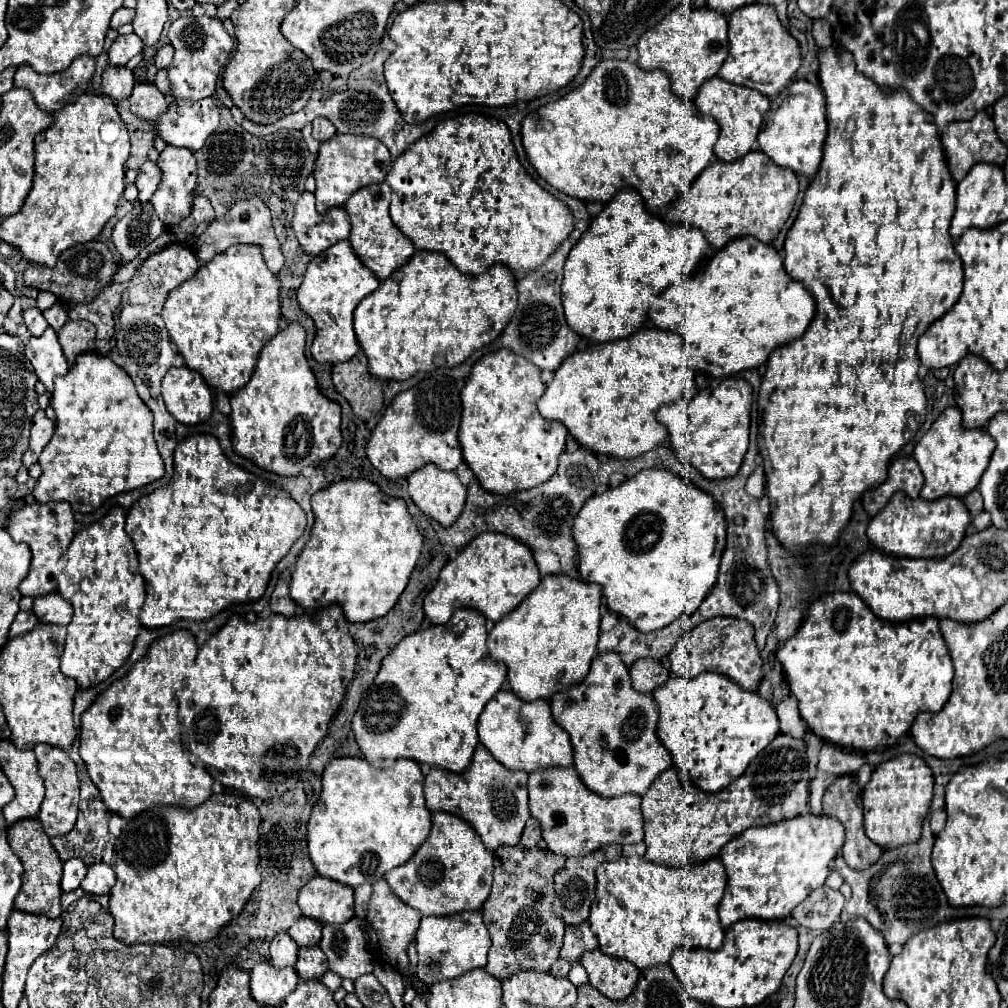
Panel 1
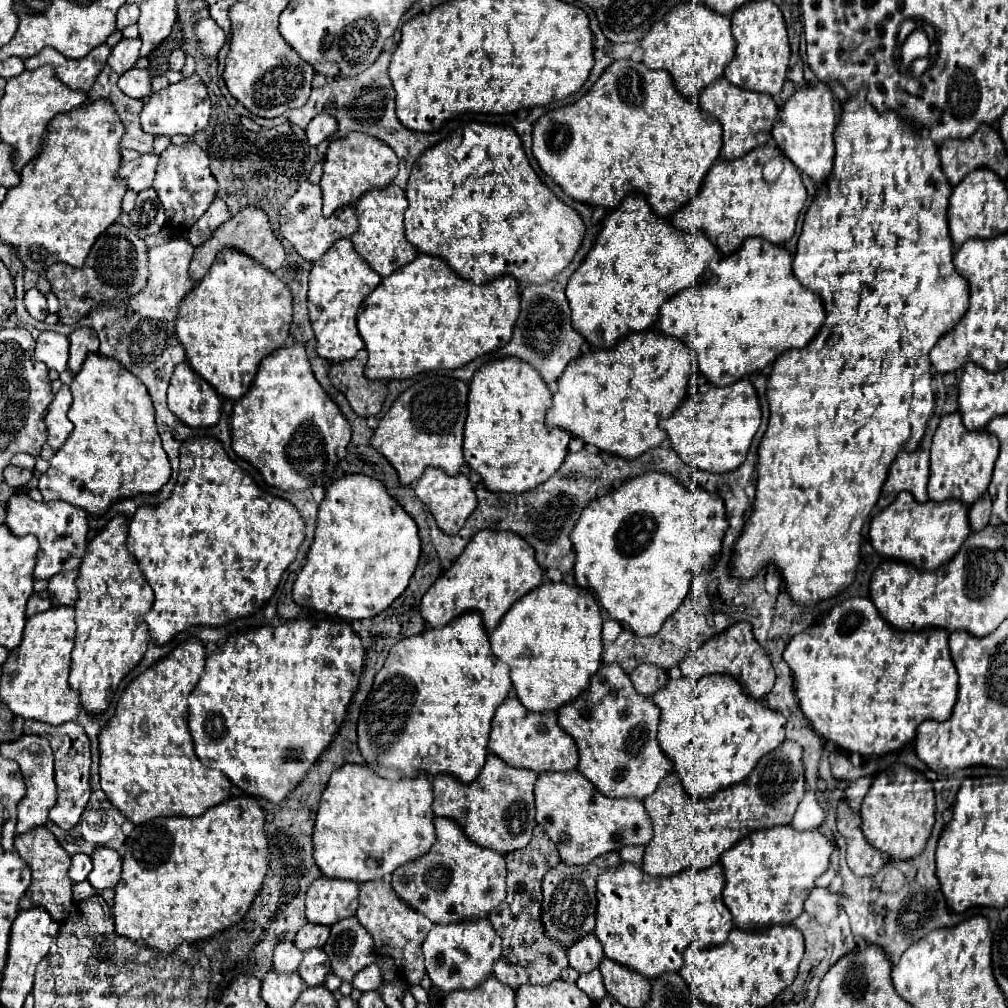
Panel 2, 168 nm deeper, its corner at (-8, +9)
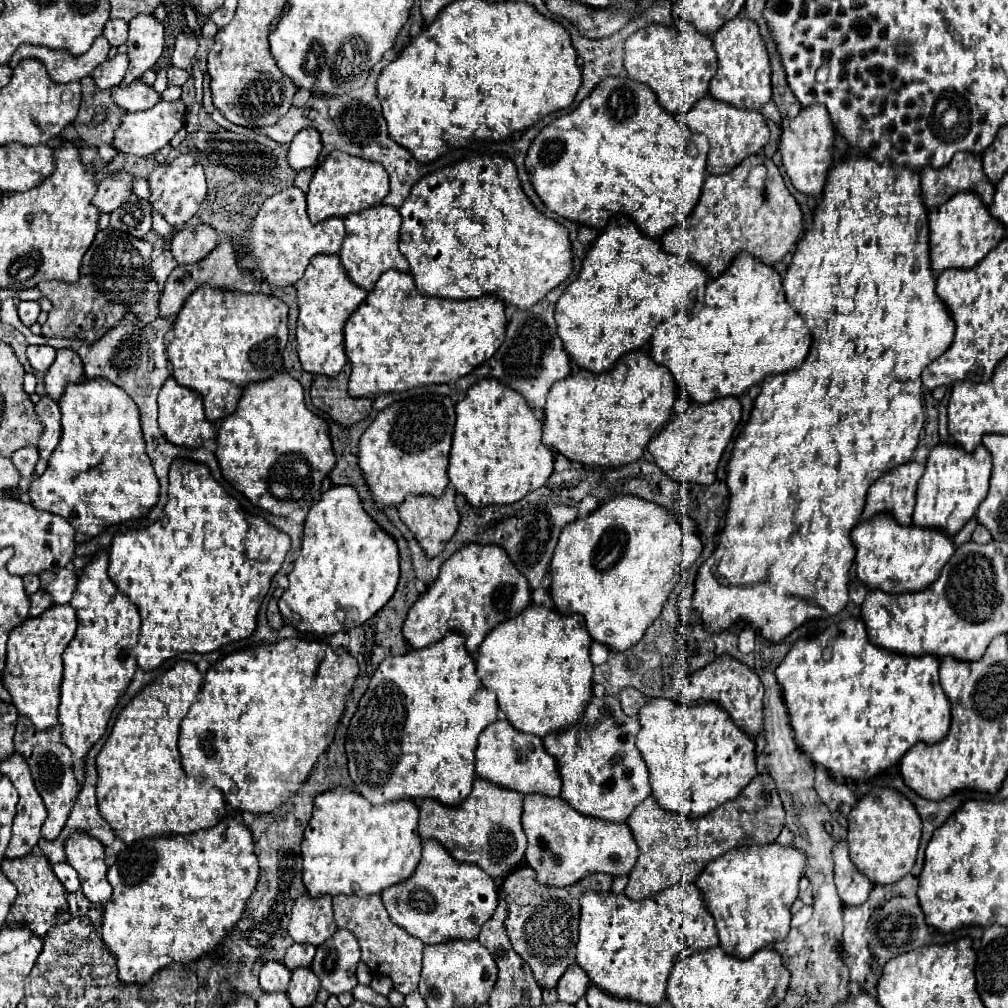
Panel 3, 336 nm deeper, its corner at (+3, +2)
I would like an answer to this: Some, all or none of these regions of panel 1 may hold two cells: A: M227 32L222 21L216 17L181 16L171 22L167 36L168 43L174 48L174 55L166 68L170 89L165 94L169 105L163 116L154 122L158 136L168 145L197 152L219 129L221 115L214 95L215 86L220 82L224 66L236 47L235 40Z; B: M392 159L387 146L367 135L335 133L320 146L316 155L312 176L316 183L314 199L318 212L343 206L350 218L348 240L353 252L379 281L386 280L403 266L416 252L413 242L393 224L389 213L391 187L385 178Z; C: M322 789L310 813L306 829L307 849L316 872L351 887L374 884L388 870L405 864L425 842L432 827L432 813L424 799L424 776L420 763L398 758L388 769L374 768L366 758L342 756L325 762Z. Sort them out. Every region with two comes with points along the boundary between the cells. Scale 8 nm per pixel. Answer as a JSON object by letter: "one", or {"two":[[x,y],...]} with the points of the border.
{"A":{"two":[[213,95],[208,95],[194,101],[179,100],[169,103]]},"B":{"two":[[383,181],[369,183],[357,189],[343,205]]},"C":"one"}

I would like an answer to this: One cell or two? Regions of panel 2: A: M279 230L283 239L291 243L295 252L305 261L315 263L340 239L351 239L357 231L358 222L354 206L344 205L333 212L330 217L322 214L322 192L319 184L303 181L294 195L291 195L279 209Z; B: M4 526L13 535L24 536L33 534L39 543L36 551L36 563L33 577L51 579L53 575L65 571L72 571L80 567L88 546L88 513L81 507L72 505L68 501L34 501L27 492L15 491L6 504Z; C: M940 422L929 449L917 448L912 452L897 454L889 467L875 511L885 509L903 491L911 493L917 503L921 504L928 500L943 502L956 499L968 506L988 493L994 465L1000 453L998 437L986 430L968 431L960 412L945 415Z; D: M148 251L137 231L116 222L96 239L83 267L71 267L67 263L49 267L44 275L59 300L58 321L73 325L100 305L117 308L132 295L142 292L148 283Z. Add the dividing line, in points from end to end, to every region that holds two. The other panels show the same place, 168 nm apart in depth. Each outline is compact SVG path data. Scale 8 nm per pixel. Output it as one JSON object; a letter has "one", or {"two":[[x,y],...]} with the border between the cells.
{"A":"one","B":"one","C":{"two":[[929,449],[929,475],[927,481],[927,496],[929,499]]},"D":"one"}

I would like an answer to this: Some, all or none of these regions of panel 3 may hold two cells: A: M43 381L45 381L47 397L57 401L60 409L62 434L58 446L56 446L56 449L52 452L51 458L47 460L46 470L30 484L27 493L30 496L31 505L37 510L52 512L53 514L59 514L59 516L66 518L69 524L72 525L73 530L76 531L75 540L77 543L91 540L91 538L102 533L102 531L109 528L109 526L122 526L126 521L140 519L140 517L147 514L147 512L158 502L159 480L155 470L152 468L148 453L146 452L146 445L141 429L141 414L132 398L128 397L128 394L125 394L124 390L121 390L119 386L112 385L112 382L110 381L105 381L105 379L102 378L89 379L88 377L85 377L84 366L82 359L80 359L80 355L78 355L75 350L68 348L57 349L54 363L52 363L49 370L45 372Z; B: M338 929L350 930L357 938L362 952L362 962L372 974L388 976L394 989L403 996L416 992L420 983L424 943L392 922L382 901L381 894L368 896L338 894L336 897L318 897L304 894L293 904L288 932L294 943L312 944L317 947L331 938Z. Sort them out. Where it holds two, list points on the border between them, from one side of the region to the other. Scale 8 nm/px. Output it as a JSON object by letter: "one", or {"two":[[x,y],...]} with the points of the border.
{"A":{"two":[[84,377],[77,381],[69,382],[57,401]]},"B":{"two":[[333,897],[332,913],[338,928]]}}

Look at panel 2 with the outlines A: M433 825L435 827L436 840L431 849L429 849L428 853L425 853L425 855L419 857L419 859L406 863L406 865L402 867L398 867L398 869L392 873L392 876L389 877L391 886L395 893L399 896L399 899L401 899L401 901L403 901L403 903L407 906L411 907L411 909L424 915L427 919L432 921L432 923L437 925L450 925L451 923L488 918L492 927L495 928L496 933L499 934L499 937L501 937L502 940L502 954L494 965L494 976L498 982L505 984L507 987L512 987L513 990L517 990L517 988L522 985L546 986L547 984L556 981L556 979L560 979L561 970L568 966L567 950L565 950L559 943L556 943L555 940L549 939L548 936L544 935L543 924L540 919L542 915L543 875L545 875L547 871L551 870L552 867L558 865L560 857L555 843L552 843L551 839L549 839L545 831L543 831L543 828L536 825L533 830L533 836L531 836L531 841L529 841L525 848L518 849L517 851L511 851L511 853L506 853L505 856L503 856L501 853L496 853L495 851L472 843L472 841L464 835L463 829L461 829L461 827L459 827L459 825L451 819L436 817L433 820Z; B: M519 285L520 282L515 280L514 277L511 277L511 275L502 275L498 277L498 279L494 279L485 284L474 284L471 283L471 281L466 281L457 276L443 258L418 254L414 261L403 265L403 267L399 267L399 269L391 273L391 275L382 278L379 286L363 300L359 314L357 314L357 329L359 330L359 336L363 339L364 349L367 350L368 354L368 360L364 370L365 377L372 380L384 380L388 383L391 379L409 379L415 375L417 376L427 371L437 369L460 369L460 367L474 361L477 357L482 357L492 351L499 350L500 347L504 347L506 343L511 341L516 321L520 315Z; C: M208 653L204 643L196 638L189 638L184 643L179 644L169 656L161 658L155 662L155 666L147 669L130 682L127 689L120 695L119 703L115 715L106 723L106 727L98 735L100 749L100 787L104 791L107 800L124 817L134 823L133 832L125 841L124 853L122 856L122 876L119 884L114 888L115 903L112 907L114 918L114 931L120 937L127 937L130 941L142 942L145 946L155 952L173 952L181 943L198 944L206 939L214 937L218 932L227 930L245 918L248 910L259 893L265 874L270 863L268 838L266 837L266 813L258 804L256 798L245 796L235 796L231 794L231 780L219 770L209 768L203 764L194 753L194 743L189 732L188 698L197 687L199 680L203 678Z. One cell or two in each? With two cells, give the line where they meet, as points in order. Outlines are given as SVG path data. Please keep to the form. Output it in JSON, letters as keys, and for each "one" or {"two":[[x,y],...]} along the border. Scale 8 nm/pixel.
{"A":{"two":[[504,856],[505,895],[488,917]]},"B":"one","C":{"two":[[231,796],[211,806],[198,816],[159,816],[136,826]]}}

